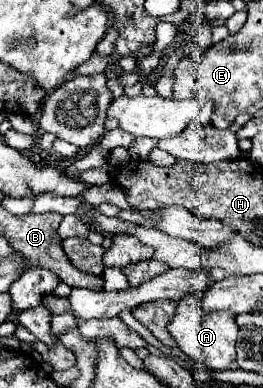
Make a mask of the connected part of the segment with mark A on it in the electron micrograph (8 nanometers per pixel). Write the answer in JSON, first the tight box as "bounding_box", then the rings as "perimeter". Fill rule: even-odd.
{"bounding_box":[168,296,238,370],"perimeter":[[[186,296],[178,302],[176,314],[168,324],[168,332],[176,340],[178,348],[190,358],[204,362],[212,370],[228,370],[234,364],[236,356],[236,340],[238,340],[238,324],[234,312],[206,312],[200,304],[198,296]]]}

